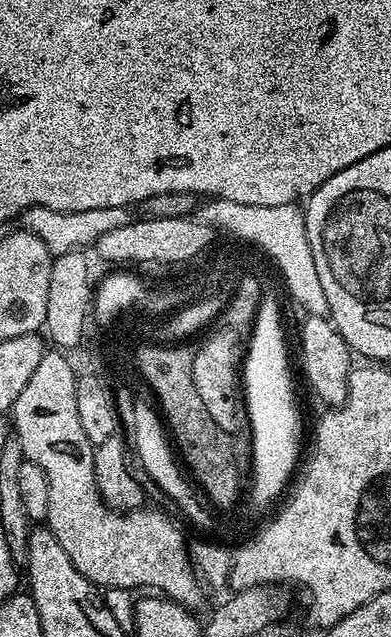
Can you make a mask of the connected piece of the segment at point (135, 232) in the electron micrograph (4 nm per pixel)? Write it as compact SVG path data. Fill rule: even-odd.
M195 215L184 217L150 217L144 216L143 221L133 219L118 227L115 231L107 231L107 235L97 240L95 252L113 267L133 267L129 265L181 265L184 261L193 261L213 241L213 226L198 220Z

